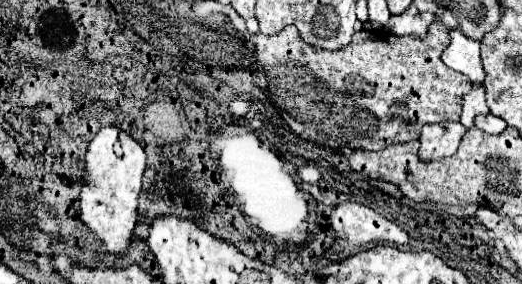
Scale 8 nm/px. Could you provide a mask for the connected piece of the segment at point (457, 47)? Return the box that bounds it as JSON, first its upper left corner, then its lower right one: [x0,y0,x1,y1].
[443,29,485,85]

